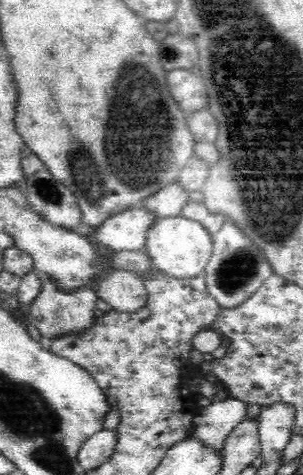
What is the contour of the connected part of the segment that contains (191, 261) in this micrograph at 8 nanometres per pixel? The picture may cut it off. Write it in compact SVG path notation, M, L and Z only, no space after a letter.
M181 215L158 218L146 233L145 250L155 269L164 274L179 279L197 277L204 273L213 253L212 234L201 223Z

